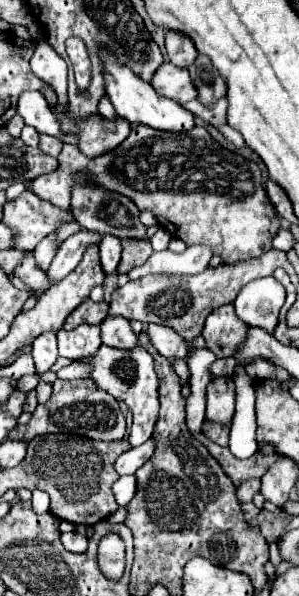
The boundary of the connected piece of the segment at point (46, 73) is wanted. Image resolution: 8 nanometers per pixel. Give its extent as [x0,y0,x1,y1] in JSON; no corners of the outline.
[30,40,68,112]

